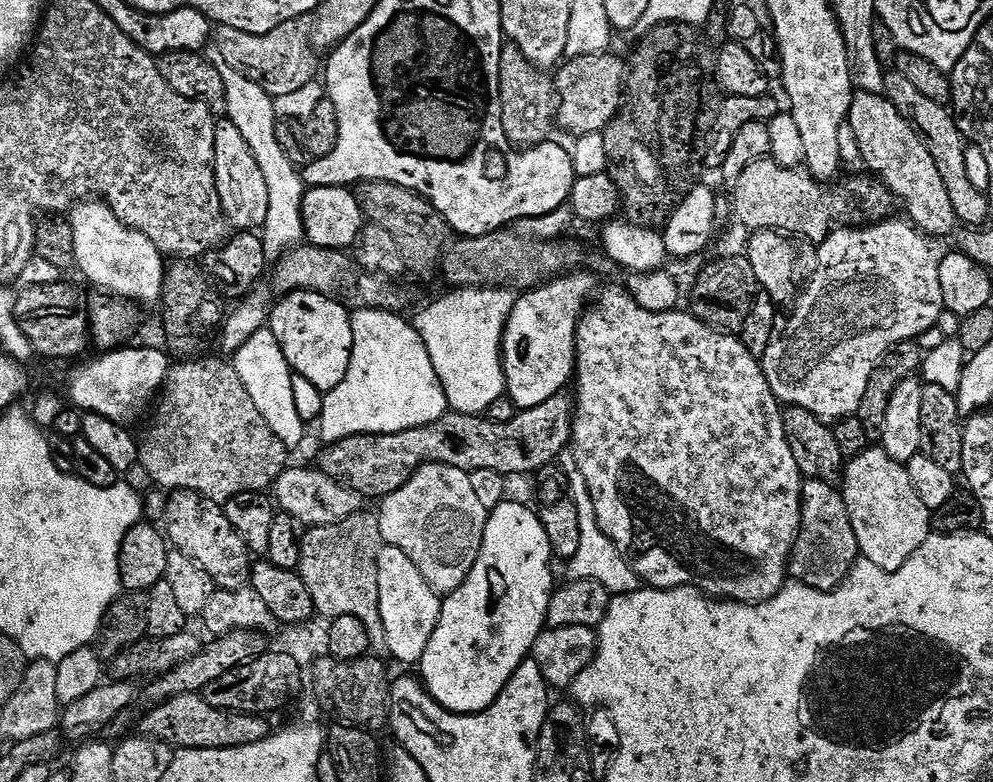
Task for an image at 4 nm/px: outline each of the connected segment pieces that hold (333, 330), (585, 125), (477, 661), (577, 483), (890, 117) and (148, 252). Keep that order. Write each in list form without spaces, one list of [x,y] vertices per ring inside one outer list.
[[[307,290],[290,292],[279,299],[270,308],[270,327],[278,346],[282,346],[282,354],[286,354],[286,362],[295,375],[318,386],[320,392],[334,390],[346,378],[346,370],[350,370],[354,334],[349,309],[333,297]]]
[[[612,55],[573,56],[565,59],[555,73],[558,124],[573,132],[573,137],[579,138],[591,132],[603,133],[604,127],[618,114],[626,90],[626,64],[623,59]]]
[[[505,502],[489,511],[488,521],[486,522],[486,534],[482,538],[482,550],[478,554],[478,562],[474,562],[474,570],[470,570],[466,582],[462,582],[462,586],[458,586],[458,590],[449,592],[443,597],[440,605],[438,626],[430,638],[430,646],[426,646],[426,654],[422,654],[418,665],[418,671],[420,671],[418,676],[424,687],[428,689],[428,693],[437,703],[441,704],[447,712],[454,712],[462,716],[485,712],[498,698],[498,694],[502,694],[502,690],[508,685],[510,678],[518,670],[518,666],[522,666],[522,662],[531,657],[534,642],[539,638],[540,633],[545,631],[548,618],[548,606],[554,591],[552,568],[548,563],[553,563],[554,557],[552,555],[552,547],[550,546],[550,538],[546,538],[546,530],[542,526],[539,515],[537,515],[531,507],[529,508],[530,509],[524,504]]]
[[[568,458],[563,461],[563,475],[566,477],[568,495],[572,497],[574,506],[578,506],[578,554],[567,561],[568,576],[573,580],[589,580],[598,582],[610,593],[625,596],[627,592],[638,592],[642,587],[641,580],[636,577],[634,570],[622,558],[622,554],[606,538],[606,534],[598,526],[598,518],[594,514],[594,502],[590,498],[590,490],[586,486],[586,478],[582,478],[582,470],[578,470],[575,460]]]
[[[857,91],[846,122],[850,130],[854,130],[854,138],[858,138],[860,160],[869,168],[865,169],[885,184],[899,203],[900,200],[904,203],[909,216],[907,219],[925,237],[944,236],[958,228],[954,206],[950,206],[950,194],[946,194],[946,182],[942,182],[942,174],[938,174],[938,166],[934,158],[930,158],[930,150],[926,150],[918,134],[914,134],[910,122],[894,110],[887,96]]]
[[[80,202],[75,207],[71,209],[70,223],[74,230],[74,254],[78,272],[109,297],[135,302],[137,305],[159,305],[166,267],[161,252],[141,232],[127,228],[107,204]]]

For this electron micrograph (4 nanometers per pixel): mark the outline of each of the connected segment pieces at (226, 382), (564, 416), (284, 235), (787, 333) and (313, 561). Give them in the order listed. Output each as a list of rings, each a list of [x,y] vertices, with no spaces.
[[[188,358],[185,364],[173,363],[168,369],[168,376],[164,379],[164,387],[158,396],[158,403],[155,405],[156,417],[152,420],[152,425],[148,428],[144,440],[138,444],[138,464],[144,472],[153,480],[155,487],[160,490],[183,490],[186,492],[197,492],[206,498],[223,502],[234,498],[243,492],[264,492],[271,489],[276,479],[284,473],[284,469],[289,467],[290,456],[289,449],[276,435],[274,430],[270,430],[270,426],[266,426],[266,418],[262,418],[262,414],[258,414],[258,406],[254,406],[254,398],[250,398],[250,394],[246,390],[246,386],[242,386],[242,378],[238,378],[235,367],[231,363],[228,364],[224,360],[204,360],[205,358]]]
[[[567,391],[554,394],[554,398],[546,398],[546,402],[542,406],[517,411],[515,418],[505,423],[488,421],[480,414],[471,416],[449,410],[444,413],[442,418],[438,418],[438,422],[430,422],[426,426],[418,426],[414,430],[402,430],[394,434],[358,434],[350,438],[331,441],[325,447],[328,449],[321,454],[318,467],[322,474],[334,478],[334,482],[354,490],[359,496],[365,497],[369,501],[373,500],[373,502],[379,502],[384,497],[394,494],[394,490],[402,490],[402,486],[406,486],[406,482],[410,482],[412,475],[427,464],[454,466],[467,473],[474,470],[494,470],[503,474],[505,478],[520,476],[523,472],[537,471],[536,473],[539,473],[541,470],[555,465],[552,463],[556,459],[559,461],[571,445],[573,415],[574,400]]]
[[[214,46],[207,49],[206,55],[208,61],[218,70],[218,74],[222,74],[222,82],[226,82],[227,119],[232,120],[234,126],[238,126],[242,138],[246,138],[246,146],[250,146],[254,159],[258,161],[258,167],[262,170],[262,178],[266,178],[270,206],[262,229],[262,239],[268,257],[279,258],[305,239],[304,223],[302,222],[302,202],[306,191],[304,177],[301,169],[292,164],[290,158],[286,158],[282,146],[278,146],[277,118],[272,104],[273,96],[266,94],[266,90],[262,90],[262,86],[250,82],[250,78],[235,72],[222,59],[222,54],[218,54],[218,50]]]
[[[889,218],[881,223],[871,226],[841,226],[828,233],[824,237],[824,243],[819,245],[816,260],[820,265],[815,265],[806,287],[801,291],[794,307],[791,309],[792,317],[788,321],[783,321],[782,327],[770,338],[770,346],[766,346],[766,354],[762,358],[764,377],[774,394],[774,398],[779,400],[781,405],[788,408],[801,408],[809,411],[810,414],[823,422],[835,422],[845,420],[848,416],[855,416],[858,406],[862,406],[862,394],[864,384],[870,378],[870,374],[880,361],[894,345],[915,341],[923,332],[937,327],[941,323],[940,312],[945,311],[943,296],[939,286],[939,263],[937,257],[932,257],[932,252],[928,249],[929,241],[911,223],[903,219]]]
[[[368,510],[350,514],[350,518],[325,528],[307,529],[300,537],[298,571],[306,590],[310,590],[310,598],[314,598],[317,613],[328,620],[356,618],[362,622],[370,636],[369,649],[376,654],[388,651],[378,602],[378,554],[383,544],[380,517],[371,516]]]

